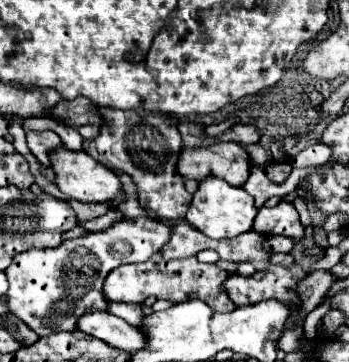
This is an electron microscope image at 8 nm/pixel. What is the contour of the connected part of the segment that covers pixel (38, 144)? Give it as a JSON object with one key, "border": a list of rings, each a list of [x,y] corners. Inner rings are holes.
{"border":[[[30,131],[26,133],[26,139],[28,139],[30,151],[44,167],[50,165],[50,159],[48,159],[50,149],[58,149],[58,145],[62,145],[62,139],[54,131],[40,131],[40,133]]]}

